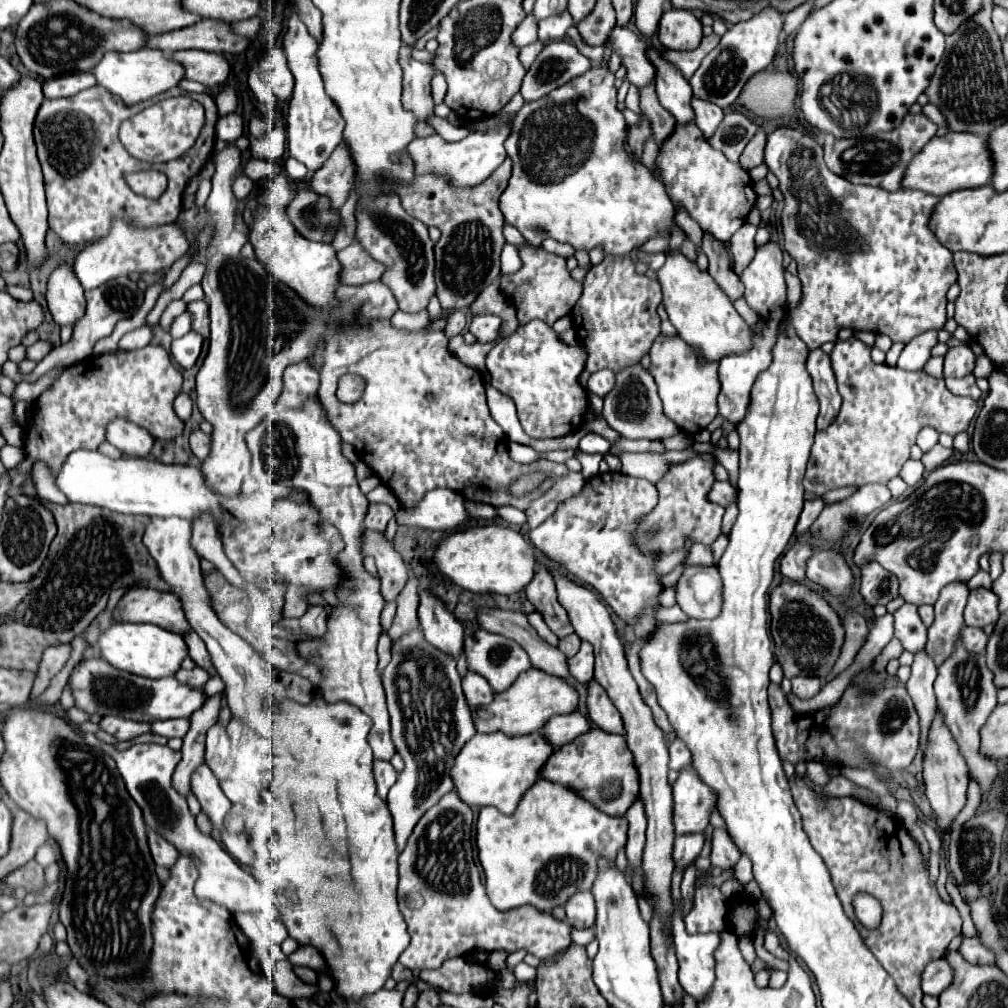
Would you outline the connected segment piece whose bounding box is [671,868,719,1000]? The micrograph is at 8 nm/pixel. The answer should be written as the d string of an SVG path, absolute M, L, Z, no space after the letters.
M675 868L673 880L671 880L671 898L675 900L673 938L675 938L675 946L677 946L677 960L679 960L679 982L687 994L691 994L695 1000L703 1000L715 982L715 956L713 954L715 954L715 948L719 946L719 934L717 932L687 934L683 918L681 918L681 902L679 902L681 900L681 892L679 892L681 876L683 876L683 868Z

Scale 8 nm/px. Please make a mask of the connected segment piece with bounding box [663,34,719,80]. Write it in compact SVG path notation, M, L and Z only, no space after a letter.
M711 34L711 36L705 36L695 50L689 50L689 52L667 50L667 52L663 52L663 54L665 54L665 58L671 60L671 62L683 72L683 76L689 80L689 78L695 74L695 70L699 68L701 60L703 60L717 44L719 44L719 36L717 36L717 34Z

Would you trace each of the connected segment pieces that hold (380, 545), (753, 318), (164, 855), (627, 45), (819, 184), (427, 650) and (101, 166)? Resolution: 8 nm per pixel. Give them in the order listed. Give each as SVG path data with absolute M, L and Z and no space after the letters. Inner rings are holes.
M363 532L363 556L373 556L379 576L381 576L381 594L385 600L395 600L401 588L407 582L407 566L403 564L399 552L381 532Z
M744 297L736 300L733 305L739 315L747 322L747 324L752 326L757 322L757 314L747 305Z
M149 832L149 848L153 854L153 860L157 866L165 866L171 868L175 864L175 860L179 858L179 852L175 846L171 846L167 840L163 840L161 836L157 836L155 832Z
M615 26L615 28L611 30L611 36L607 36L607 44L603 44L603 46L609 46L609 44L611 44L613 52L619 52L621 64L627 68L627 78L629 78L629 82L633 82L637 88L647 86L649 82L655 82L655 68L653 68L653 64L651 64L649 58L647 58L647 44L639 38L637 32L631 32L629 28L617 28L617 26Z
M777 128L775 132L771 132L767 136L767 146L765 146L765 164L769 166L769 170L779 178L779 190L783 192L783 216L781 216L781 226L783 226L783 234L785 234L785 250L789 252L789 256L797 262L799 266L799 280L803 284L803 298L801 304L791 312L791 324L797 330L799 338L809 346L809 350L821 348L825 342L835 342L837 340L837 332L841 328L849 328L853 332L865 330L865 332L873 332L873 334L887 334L893 342L903 342L907 344L911 338L927 332L927 330L943 330L947 316L945 316L945 306L947 306L947 290L951 288L951 284L957 282L957 272L955 272L955 264L953 264L953 254L943 248L943 244L939 244L939 240L935 238L935 234L929 230L929 216L933 212L933 206L937 204L935 196L927 196L925 192L919 190L899 190L899 192L887 192L883 188L871 188L871 186L855 186L847 180L843 180L841 176L835 176L823 162L823 148L821 144L807 136L801 130L791 130L791 128Z
M421 626L403 634L391 646L391 662L383 670L383 688L385 688L387 708L389 708L389 716L391 716L391 738L395 742L397 752L401 754L401 758L405 762L405 770L399 774L397 782L391 786L389 796L387 796L389 812L393 816L397 852L403 852L405 842L407 842L409 834L413 832L417 820L433 804L437 804L443 794L453 790L453 780L449 776L451 766L453 766L459 750L463 748L463 744L475 734L475 726L471 720L471 710L467 708L467 700L463 698L461 678L455 668L455 658L447 656L445 652L439 652L435 646L427 644L427 640L423 638Z
M93 86L87 88L83 92L77 94L77 112L75 112L75 96L71 98L57 98L57 100L43 100L37 118L35 118L35 128L33 128L33 136L35 136L35 144L37 144L37 156L39 162L43 166L43 174L45 174L45 194L47 194L47 208L49 208L49 228L63 240L69 244L89 244L95 242L99 238L103 238L109 232L109 222L113 216L123 216L131 222L135 222L137 226L159 226L159 224L169 224L175 222L179 212L183 210L183 190L187 186L187 182L197 176L201 172L201 168L211 160L213 156L213 148L215 148L215 122L219 118L217 114L217 106L215 100L209 94L189 94L193 100L201 102L205 108L205 126L197 138L197 142L189 148L189 152L177 160L171 160L167 164L147 164L141 160L131 158L131 154L123 148L123 144L117 138L119 126L125 118L135 116L137 112L141 112L143 108L171 98L171 96L181 96L181 88L171 88L151 100L145 100L143 104L133 104L127 106L123 104L123 100L119 100L117 96L111 96L111 92L107 92L105 88ZM155 168L159 172L163 172L169 178L169 186L165 190L163 196L159 196L157 200L145 198L135 194L127 182L125 176L131 172L139 172L139 170L149 170Z

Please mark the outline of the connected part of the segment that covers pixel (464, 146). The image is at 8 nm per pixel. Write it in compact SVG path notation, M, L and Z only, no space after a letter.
M511 126L495 128L489 132L473 132L461 142L445 142L439 134L431 134L427 138L415 138L407 146L407 154L415 160L415 174L435 174L445 178L455 188L473 188L481 184L491 172L505 160L507 152L503 148L505 138L509 136Z

